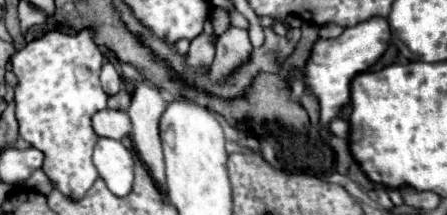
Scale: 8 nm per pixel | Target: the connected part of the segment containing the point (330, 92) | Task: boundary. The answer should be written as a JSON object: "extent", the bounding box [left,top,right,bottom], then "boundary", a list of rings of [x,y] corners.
{"extent":[301,17,391,128],"boundary":[[[371,17],[369,21],[361,21],[355,27],[347,27],[339,37],[335,39],[319,39],[311,55],[301,69],[305,73],[307,87],[317,95],[320,106],[320,126],[326,128],[333,117],[339,115],[339,111],[349,103],[349,85],[351,79],[357,73],[367,71],[389,47],[391,29],[389,23],[383,17]]]}

